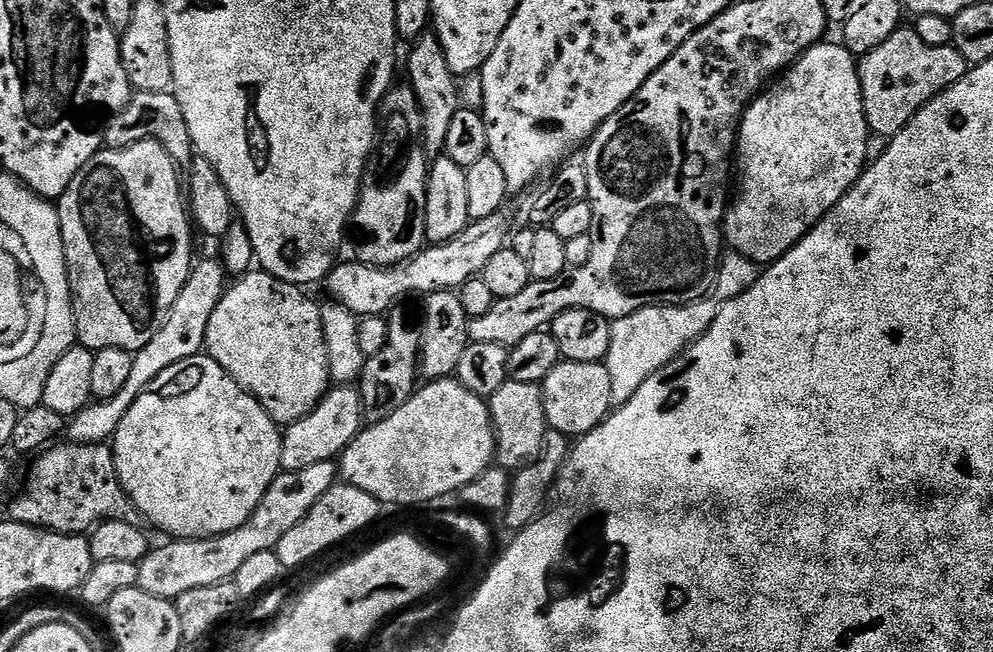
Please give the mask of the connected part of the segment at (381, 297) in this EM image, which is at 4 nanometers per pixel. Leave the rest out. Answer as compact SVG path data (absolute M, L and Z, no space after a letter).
M499 212L488 218L471 221L462 234L454 239L425 247L417 256L412 256L394 268L374 268L355 258L349 258L345 264L337 262L332 265L326 277L328 292L332 295L329 297L335 303L346 306L346 310L350 310L357 318L363 318L384 316L399 305L396 304L399 300L415 292L429 294L457 289L466 281L481 275L490 258L505 247L510 227L504 215Z

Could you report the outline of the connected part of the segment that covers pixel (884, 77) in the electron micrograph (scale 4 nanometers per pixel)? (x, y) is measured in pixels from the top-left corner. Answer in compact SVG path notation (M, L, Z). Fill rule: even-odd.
M902 26L890 34L878 50L862 57L858 67L869 129L883 138L898 135L935 96L957 84L970 70L968 61L954 46L930 46L912 26Z

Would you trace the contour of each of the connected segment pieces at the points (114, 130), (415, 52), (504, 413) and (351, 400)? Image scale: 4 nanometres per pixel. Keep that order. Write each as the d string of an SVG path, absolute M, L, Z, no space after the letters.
M136 92L132 101L115 118L108 121L104 143L108 148L125 148L143 140L157 140L178 166L191 164L194 155L190 130L186 130L186 118L182 118L182 106L175 95L166 92Z
M429 30L419 36L408 52L407 83L414 90L420 103L424 119L424 151L429 157L436 158L444 151L446 130L450 130L450 118L461 108L462 101L458 91L457 77L453 76L444 60L444 52L440 48L440 39L435 31Z
M508 379L505 384L498 386L487 405L492 413L492 429L496 431L495 463L501 468L519 470L534 462L549 430L543 387L540 384Z
M333 387L320 401L320 405L310 414L306 414L306 418L283 429L281 469L285 472L306 470L306 466L318 466L318 462L336 460L340 453L348 449L350 442L360 435L363 415L359 387Z

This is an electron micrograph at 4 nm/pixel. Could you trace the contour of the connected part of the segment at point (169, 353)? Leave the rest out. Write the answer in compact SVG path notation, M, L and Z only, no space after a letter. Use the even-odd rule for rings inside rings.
M219 259L204 260L201 264L199 261L189 274L186 286L182 286L182 294L178 294L178 302L174 302L166 322L162 322L162 330L158 330L158 334L154 334L154 338L150 338L150 342L146 342L146 346L139 348L133 355L126 386L122 386L122 390L118 390L114 398L89 403L77 416L71 417L66 428L67 439L77 444L102 444L111 441L122 418L126 418L126 410L134 406L136 399L150 386L150 382L154 382L154 378L158 378L158 374L162 374L162 370L174 366L174 362L201 355L205 351L210 314L214 314L229 280L229 273L225 272Z

